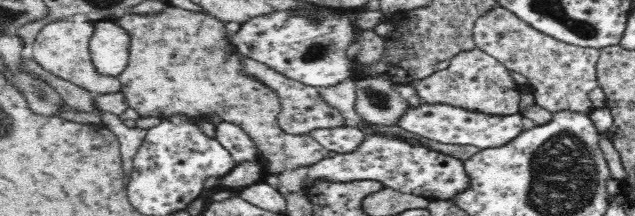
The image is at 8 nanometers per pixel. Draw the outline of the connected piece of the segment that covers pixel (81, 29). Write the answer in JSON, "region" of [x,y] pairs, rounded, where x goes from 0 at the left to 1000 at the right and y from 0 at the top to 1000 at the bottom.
{"region":[[[102,83],[63,130],[46,227],[46,250],[71,329],[107,370],[142,431],[175,435],[191,421],[186,361],[156,343],[143,278],[142,176],[148,130],[145,102],[131,83]]]}

